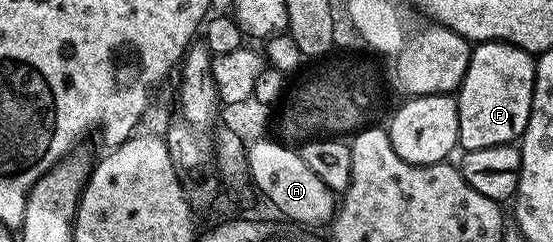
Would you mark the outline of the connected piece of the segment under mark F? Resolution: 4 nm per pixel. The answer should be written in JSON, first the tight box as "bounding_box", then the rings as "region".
{"bounding_box":[455,42,537,151],"region":[[[479,42],[469,51],[467,72],[460,86],[455,91],[457,111],[459,112],[459,136],[457,137],[462,151],[492,146],[508,146],[516,143],[527,128],[531,116],[531,100],[535,88],[537,63],[534,55],[523,48],[515,48],[506,42]]]}

